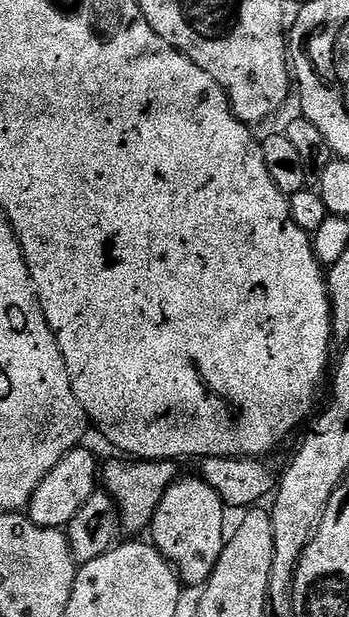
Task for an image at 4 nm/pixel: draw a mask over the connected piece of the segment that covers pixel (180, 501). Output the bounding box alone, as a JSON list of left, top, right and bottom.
[151,477,227,586]

